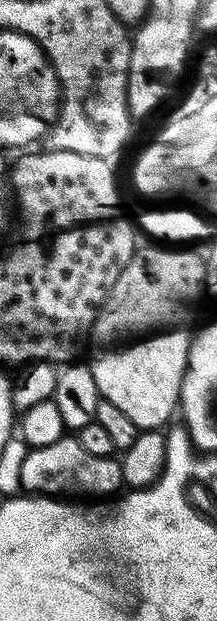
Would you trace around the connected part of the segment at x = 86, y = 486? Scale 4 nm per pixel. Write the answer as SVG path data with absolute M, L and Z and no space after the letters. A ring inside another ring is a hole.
M63 437L57 439L52 445L36 447L25 452L22 464L18 467L18 479L22 482L21 490L26 493L33 493L39 497L86 497L82 495L91 495L91 500L98 501L101 495L110 495L114 497L123 490L122 465L114 457L96 457L84 449L84 445L78 443L77 438Z

